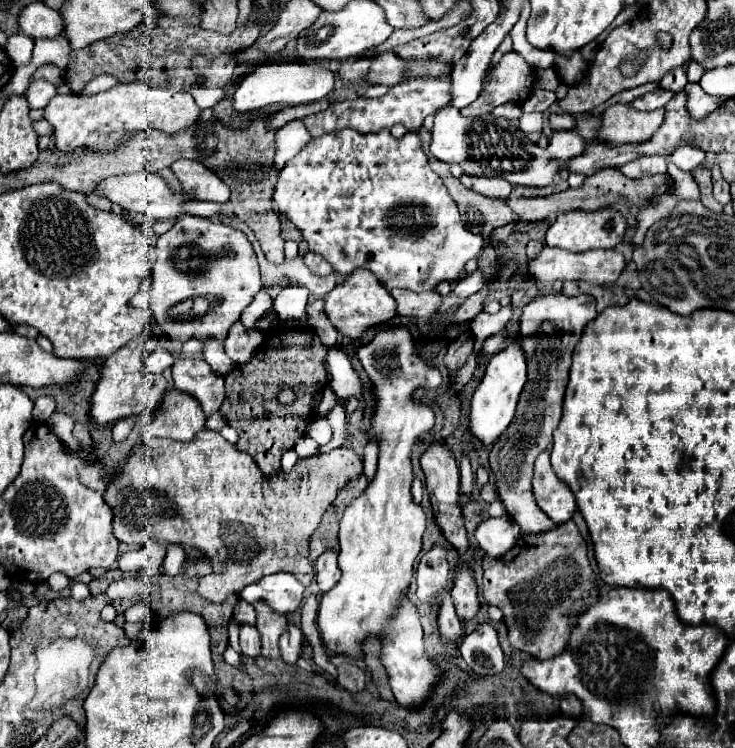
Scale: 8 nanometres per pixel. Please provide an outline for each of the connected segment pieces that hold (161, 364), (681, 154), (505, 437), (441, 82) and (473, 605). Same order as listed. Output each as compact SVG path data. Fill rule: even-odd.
M154 348L148 356L146 356L146 368L154 374L160 374L164 372L166 368L170 368L174 364L174 356L168 354L168 352L162 352L158 348Z
M678 146L670 156L670 160L682 170L694 170L704 160L704 152L696 146Z
M546 294L524 306L520 318L520 346L528 364L528 382L518 400L516 416L500 434L490 450L490 468L496 478L500 500L506 512L518 522L524 534L542 534L556 526L538 506L532 494L532 466L542 450L552 444L552 432L562 416L562 400L568 384L572 350L582 336L584 326L596 318L596 300L590 294L568 298L564 294Z
M412 78L408 82L392 86L382 98L356 98L352 102L336 102L324 112L304 118L304 126L312 138L320 136L320 130L336 132L342 128L352 128L360 134L368 134L392 128L394 124L402 124L408 132L418 132L428 114L434 114L436 110L448 106L448 86L450 78Z
M460 562L460 568L456 572L456 582L452 588L452 600L456 606L456 614L462 620L472 620L478 614L478 590L476 582L472 578L472 572L466 568L464 562Z

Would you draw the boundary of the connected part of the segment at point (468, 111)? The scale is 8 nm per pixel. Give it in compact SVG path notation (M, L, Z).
M508 52L502 56L498 64L490 68L490 80L486 82L478 100L474 100L468 108L462 108L462 116L480 116L484 112L492 112L496 106L514 102L522 104L534 86L534 68L526 64L526 60Z

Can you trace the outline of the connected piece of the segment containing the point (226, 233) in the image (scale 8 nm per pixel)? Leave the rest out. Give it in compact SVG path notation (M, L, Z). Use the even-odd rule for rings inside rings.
M182 216L172 230L158 238L158 258L150 272L150 288L138 294L142 298L136 306L148 310L168 340L226 340L230 326L238 322L242 310L254 300L260 288L256 254L240 230L204 218ZM194 298L204 298L208 308L200 312L192 310Z

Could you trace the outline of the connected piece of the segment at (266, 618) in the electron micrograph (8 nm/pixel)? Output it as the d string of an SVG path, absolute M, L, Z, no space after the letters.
M266 604L254 606L256 610L256 628L262 636L262 656L278 658L278 640L286 628L286 616L276 614L274 610L266 610Z

